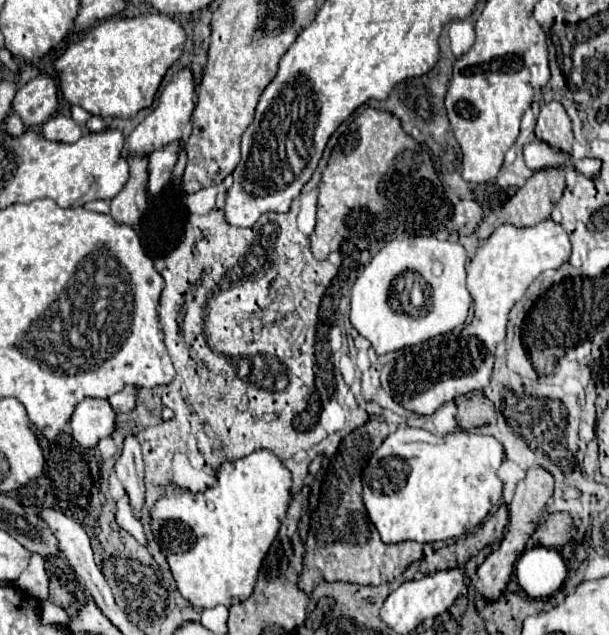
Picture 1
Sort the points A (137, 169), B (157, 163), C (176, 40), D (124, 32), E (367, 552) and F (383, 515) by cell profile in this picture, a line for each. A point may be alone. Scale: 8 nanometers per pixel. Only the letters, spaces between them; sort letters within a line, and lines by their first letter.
A
B
C D
E
F

